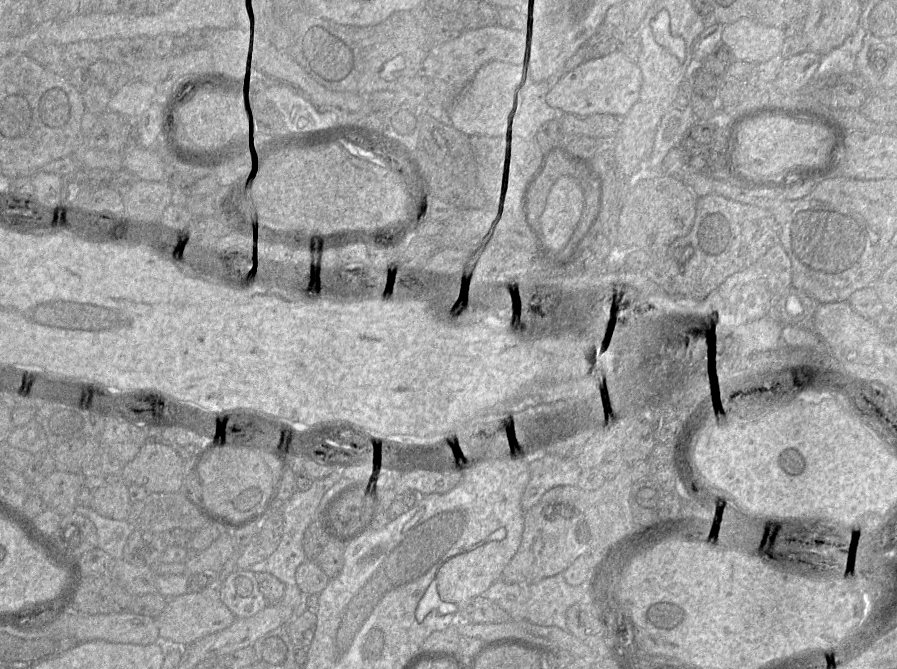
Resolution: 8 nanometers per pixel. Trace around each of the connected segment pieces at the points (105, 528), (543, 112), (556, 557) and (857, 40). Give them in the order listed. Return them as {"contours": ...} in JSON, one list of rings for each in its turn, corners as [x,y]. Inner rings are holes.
{"contours":[[[[77,499],[74,511],[88,517],[95,525],[98,536],[97,547],[108,553],[114,560],[122,559],[123,548],[134,530],[133,526],[126,519],[115,520],[103,517],[91,507],[78,506]]],[[[528,43],[527,85],[522,106],[522,112],[508,125],[506,134],[512,139],[534,139],[539,128],[550,120],[560,120],[564,112],[553,108],[546,102],[546,95],[556,83],[556,79],[544,82],[535,82],[529,72],[529,52],[531,44]]],[[[539,502],[525,512],[525,524],[520,547],[504,568],[501,579],[507,583],[531,583],[562,574],[576,559],[586,554],[590,550],[590,547],[590,530],[579,511],[566,509],[565,505]]],[[[859,25],[840,46],[822,55],[812,82],[821,81],[830,76],[856,73],[856,57],[862,49],[864,37],[865,30]]]]}

